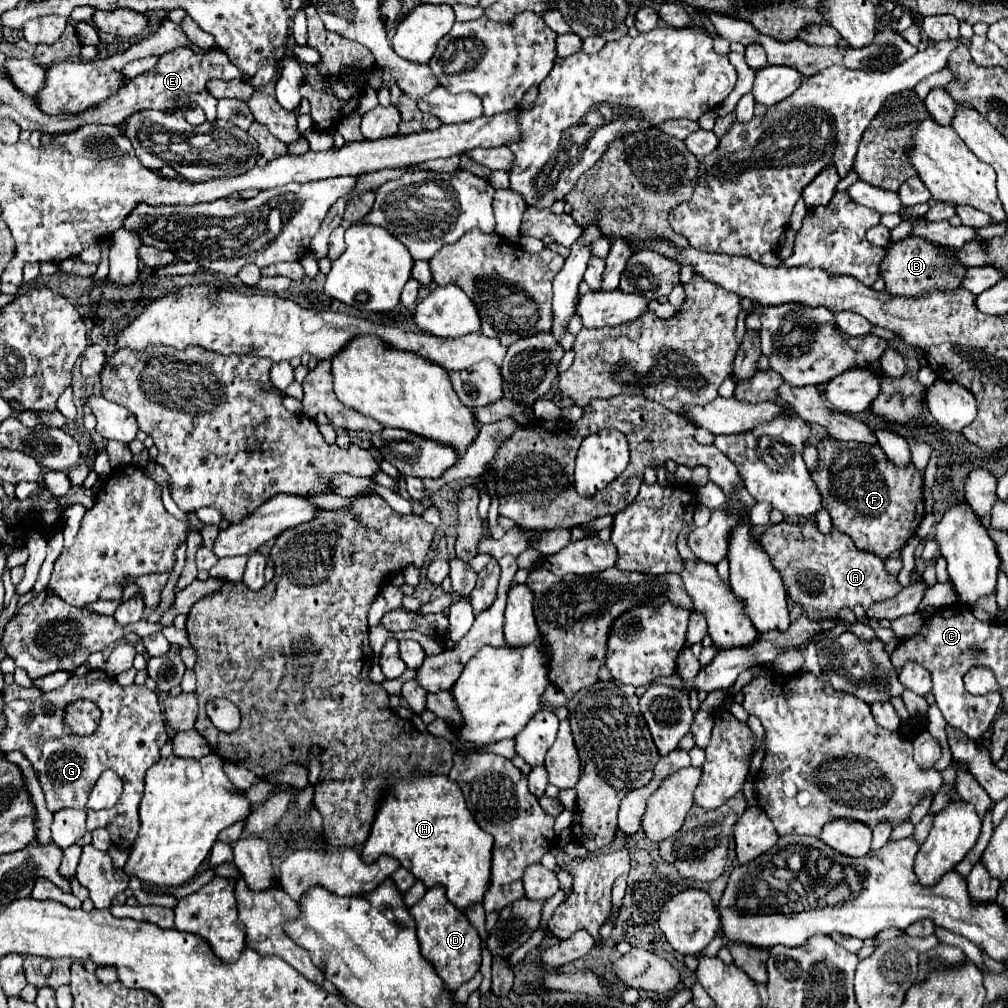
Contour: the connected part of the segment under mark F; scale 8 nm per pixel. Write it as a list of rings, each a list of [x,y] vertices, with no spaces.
[[[824,437],[818,443],[818,463],[810,475],[818,485],[834,527],[852,537],[858,549],[870,551],[880,559],[900,551],[924,517],[922,473],[914,465],[906,469],[894,467],[880,447]]]

